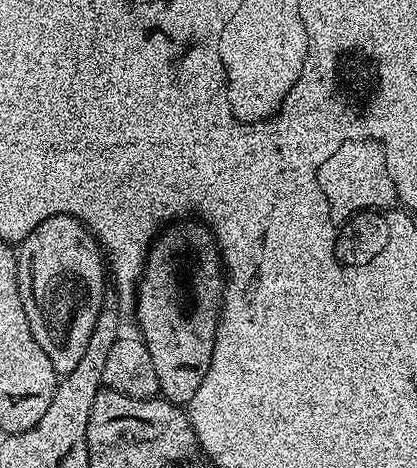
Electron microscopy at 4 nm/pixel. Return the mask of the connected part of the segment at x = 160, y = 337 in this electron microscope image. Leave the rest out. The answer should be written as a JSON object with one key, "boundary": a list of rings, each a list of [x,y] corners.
{"boundary":[[[187,221],[187,222],[195,222],[195,223],[187,223],[184,225],[184,227],[175,227],[172,229],[172,231],[164,230],[162,234],[160,234],[158,238],[156,238],[154,242],[152,242],[147,253],[147,262],[143,264],[143,276],[139,278],[139,282],[137,284],[137,298],[135,300],[135,306],[133,308],[133,314],[135,314],[135,319],[137,322],[139,322],[140,332],[138,331],[138,334],[141,336],[145,346],[149,349],[149,357],[153,357],[153,365],[155,366],[155,368],[157,368],[157,381],[159,382],[159,395],[162,396],[162,398],[169,400],[170,403],[178,403],[180,405],[186,405],[190,403],[191,398],[193,397],[193,393],[197,393],[197,388],[200,387],[201,381],[205,381],[205,373],[209,373],[209,361],[213,357],[213,345],[215,344],[215,334],[217,333],[217,325],[219,324],[219,312],[221,310],[221,296],[223,294],[223,288],[225,286],[225,268],[223,265],[222,258],[219,254],[219,245],[218,243],[215,242],[214,235],[211,234],[211,228],[199,221]]]}

